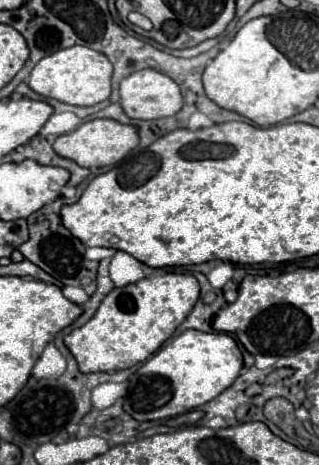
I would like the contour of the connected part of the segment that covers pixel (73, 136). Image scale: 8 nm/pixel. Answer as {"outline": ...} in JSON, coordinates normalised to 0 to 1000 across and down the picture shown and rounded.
{"outline":[[[292,256],[266,260],[223,286],[185,290],[166,308],[166,320],[191,338],[241,346],[254,359],[348,359],[373,351],[429,312],[436,312],[436,290],[417,269],[386,269],[361,256]]]}

